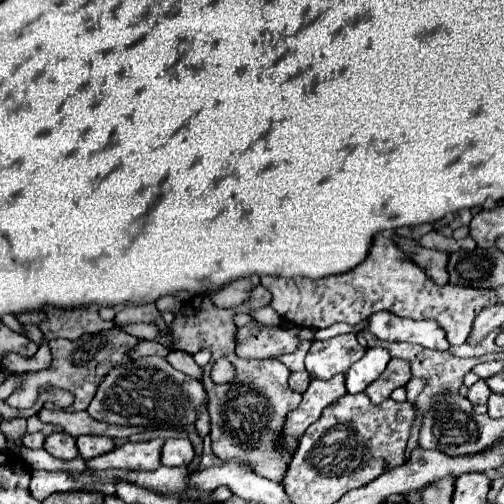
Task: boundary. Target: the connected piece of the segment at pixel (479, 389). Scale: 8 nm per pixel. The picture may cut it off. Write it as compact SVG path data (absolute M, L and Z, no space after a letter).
M478 380L474 386L470 386L468 390L468 398L472 404L486 404L488 402L488 396L490 396L490 388L484 380Z

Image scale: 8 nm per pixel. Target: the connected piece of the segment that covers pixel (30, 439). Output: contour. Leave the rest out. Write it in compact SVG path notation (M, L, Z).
M24 432L22 434L22 444L24 446L28 446L28 448L42 448L42 444L44 444L44 434L42 432L36 432L36 434L30 434L30 432Z

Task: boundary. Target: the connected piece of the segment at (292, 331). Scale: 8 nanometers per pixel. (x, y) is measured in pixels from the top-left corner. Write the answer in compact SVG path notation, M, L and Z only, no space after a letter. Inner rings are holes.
M248 322L236 330L236 356L240 358L276 358L296 350L298 344L298 328Z

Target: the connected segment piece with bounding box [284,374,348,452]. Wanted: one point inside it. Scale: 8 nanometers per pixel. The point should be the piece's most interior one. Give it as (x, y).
(320, 393)

